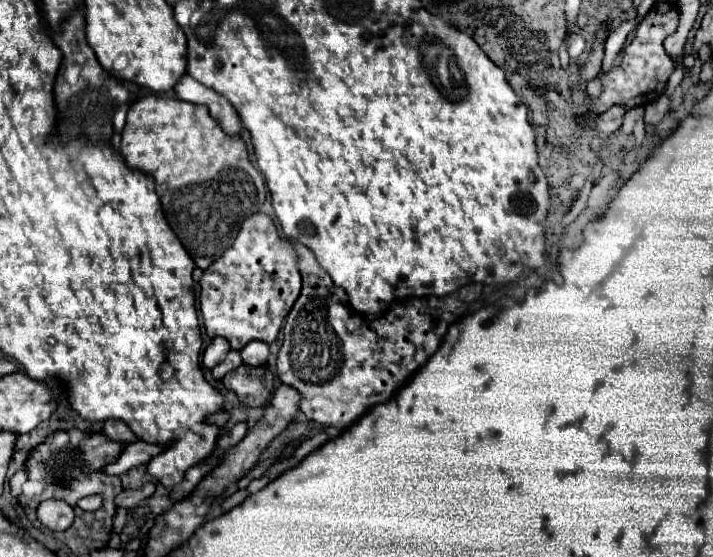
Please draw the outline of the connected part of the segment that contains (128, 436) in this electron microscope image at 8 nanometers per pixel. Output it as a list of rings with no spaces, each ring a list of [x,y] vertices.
[[[106,420],[104,422],[104,436],[112,442],[130,444],[136,440],[136,436],[130,432],[130,428],[122,420]]]

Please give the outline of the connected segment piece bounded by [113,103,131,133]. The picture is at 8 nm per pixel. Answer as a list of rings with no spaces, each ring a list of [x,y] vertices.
[[[131,103],[120,106],[120,108],[118,108],[118,111],[116,111],[116,114],[114,114],[113,127],[115,132],[121,133],[122,129],[124,128],[127,110],[130,105]]]

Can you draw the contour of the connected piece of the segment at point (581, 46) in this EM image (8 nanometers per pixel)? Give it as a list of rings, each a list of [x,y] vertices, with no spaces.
[[[574,34],[574,36],[570,38],[570,42],[568,42],[568,54],[570,54],[570,58],[578,58],[584,50],[586,50],[586,40],[584,40],[584,36],[582,36],[582,34]]]

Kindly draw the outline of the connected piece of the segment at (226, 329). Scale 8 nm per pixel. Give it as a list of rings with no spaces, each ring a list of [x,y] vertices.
[[[258,212],[242,222],[242,228],[222,258],[218,258],[210,268],[204,270],[200,280],[200,312],[206,326],[206,334],[210,338],[226,338],[232,350],[242,350],[250,340],[262,340],[272,344],[278,338],[282,320],[290,312],[292,304],[300,296],[302,276],[298,272],[298,254],[294,246],[278,234],[276,224],[270,216]]]

